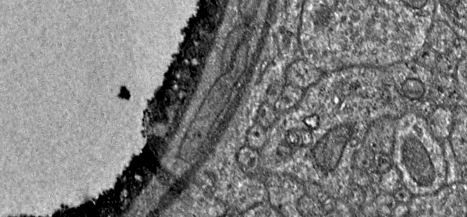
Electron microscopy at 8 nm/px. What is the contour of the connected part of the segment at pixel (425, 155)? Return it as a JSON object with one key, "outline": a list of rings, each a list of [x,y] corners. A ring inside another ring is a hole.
{"outline":[[[412,109],[395,120],[393,150],[390,157],[401,175],[403,186],[413,196],[432,194],[446,185],[447,163],[442,141],[432,135],[426,118],[419,116]]]}

